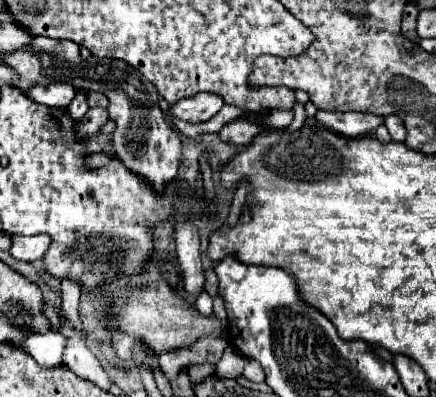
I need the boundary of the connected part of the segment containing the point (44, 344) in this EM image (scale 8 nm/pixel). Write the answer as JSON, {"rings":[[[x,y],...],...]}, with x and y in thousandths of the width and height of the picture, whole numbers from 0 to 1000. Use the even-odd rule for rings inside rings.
{"rings":[[[108,836],[108,841],[71,841],[57,851],[44,877],[57,882],[94,927],[126,927],[140,917],[140,892],[149,882],[154,856],[135,836]]]}

